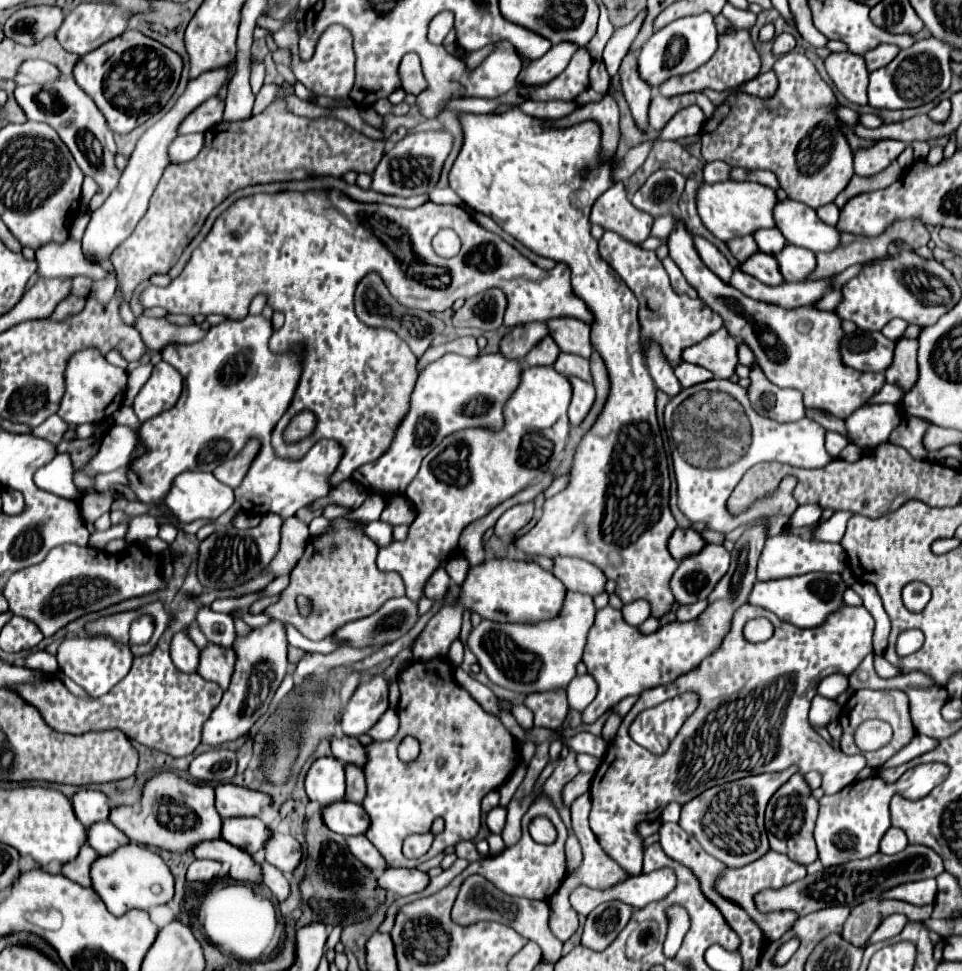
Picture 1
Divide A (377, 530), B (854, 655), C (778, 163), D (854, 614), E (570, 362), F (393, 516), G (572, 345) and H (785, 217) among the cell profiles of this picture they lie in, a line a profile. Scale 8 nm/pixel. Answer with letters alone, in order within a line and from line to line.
A
B D
C
E
F
G
H

